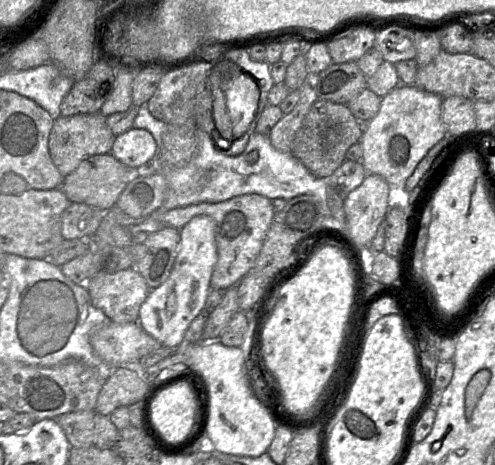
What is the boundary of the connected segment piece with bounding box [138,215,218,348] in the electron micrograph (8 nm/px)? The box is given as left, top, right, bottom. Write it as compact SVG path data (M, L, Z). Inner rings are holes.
M198 215L180 229L181 241L169 278L155 289L151 289L140 307L138 323L141 328L156 339L162 346L177 347L184 342L184 335L195 317L204 311L210 291L210 279L213 268L218 260L215 240L215 222L207 215Z

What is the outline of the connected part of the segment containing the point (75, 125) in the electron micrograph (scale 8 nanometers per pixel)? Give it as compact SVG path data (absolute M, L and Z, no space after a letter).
M100 112L60 116L54 120L49 135L50 157L63 177L77 169L86 158L111 152L116 136L107 125L107 117Z

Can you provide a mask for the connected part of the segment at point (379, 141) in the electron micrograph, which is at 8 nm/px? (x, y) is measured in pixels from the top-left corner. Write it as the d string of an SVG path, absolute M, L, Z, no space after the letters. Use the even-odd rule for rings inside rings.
M399 85L381 99L378 113L364 124L360 139L362 164L368 174L381 176L394 193L400 192L427 152L447 135L442 121L443 98L416 85Z

